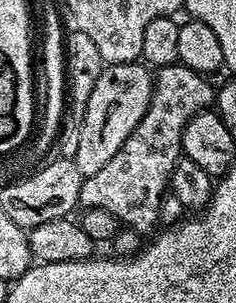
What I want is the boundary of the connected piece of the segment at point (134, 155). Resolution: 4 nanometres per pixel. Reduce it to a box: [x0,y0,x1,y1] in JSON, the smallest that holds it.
[78,63,216,234]

